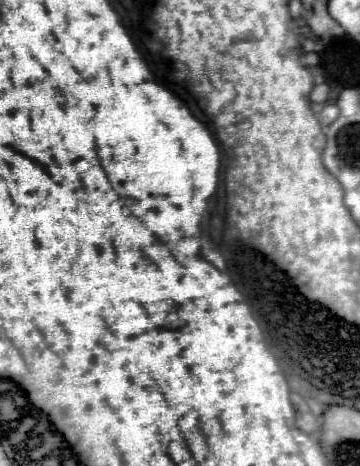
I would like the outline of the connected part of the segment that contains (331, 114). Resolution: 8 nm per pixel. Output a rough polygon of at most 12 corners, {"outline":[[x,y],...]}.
{"outline":[[325,104],[319,112],[319,122],[323,126],[337,118],[335,104]]}

